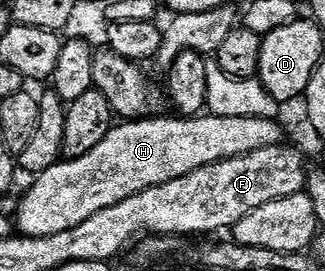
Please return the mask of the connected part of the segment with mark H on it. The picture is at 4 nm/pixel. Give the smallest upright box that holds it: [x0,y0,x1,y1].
[16,113,283,239]

